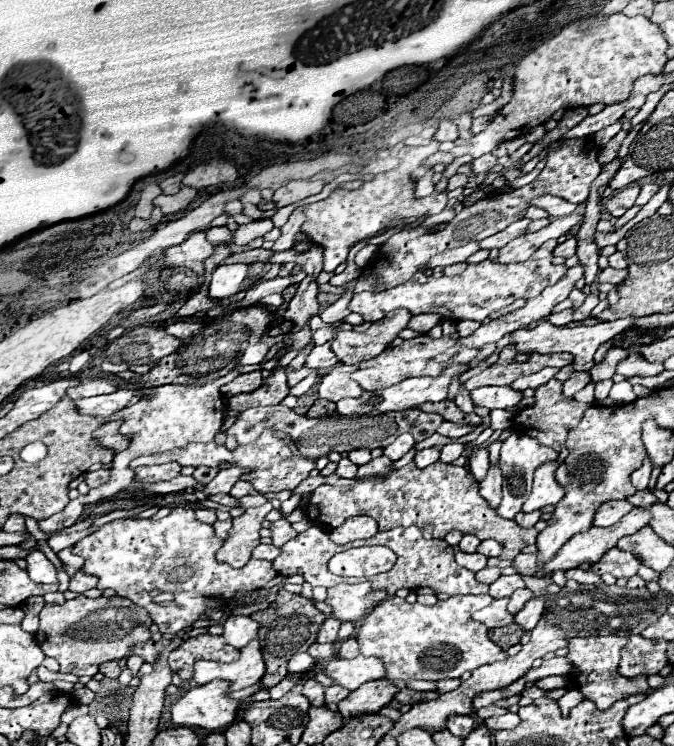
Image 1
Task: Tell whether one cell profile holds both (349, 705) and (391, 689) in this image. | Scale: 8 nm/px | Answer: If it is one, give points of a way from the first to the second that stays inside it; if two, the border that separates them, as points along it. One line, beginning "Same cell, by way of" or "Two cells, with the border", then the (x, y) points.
Same cell, by way of (372, 704)

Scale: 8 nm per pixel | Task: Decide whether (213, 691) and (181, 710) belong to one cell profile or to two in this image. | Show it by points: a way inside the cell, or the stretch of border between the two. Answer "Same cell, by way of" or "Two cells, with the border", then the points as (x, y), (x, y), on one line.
Same cell, by way of (197, 701)

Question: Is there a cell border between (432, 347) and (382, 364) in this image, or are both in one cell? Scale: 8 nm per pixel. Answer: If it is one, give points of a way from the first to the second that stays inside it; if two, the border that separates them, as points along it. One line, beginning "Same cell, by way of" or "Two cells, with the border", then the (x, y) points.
Same cell, by way of (416, 355)

